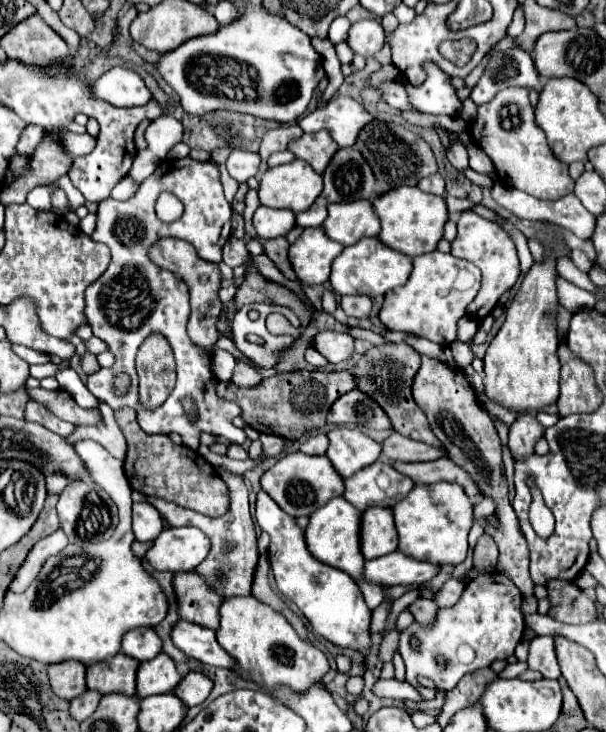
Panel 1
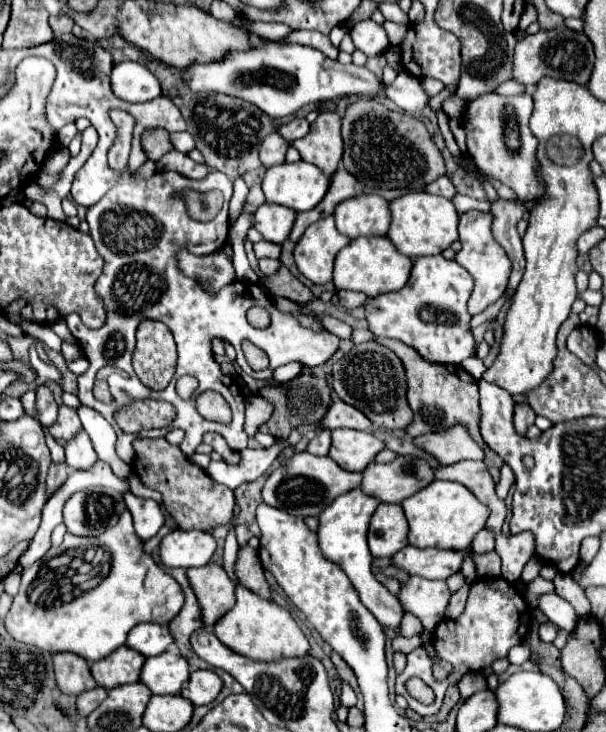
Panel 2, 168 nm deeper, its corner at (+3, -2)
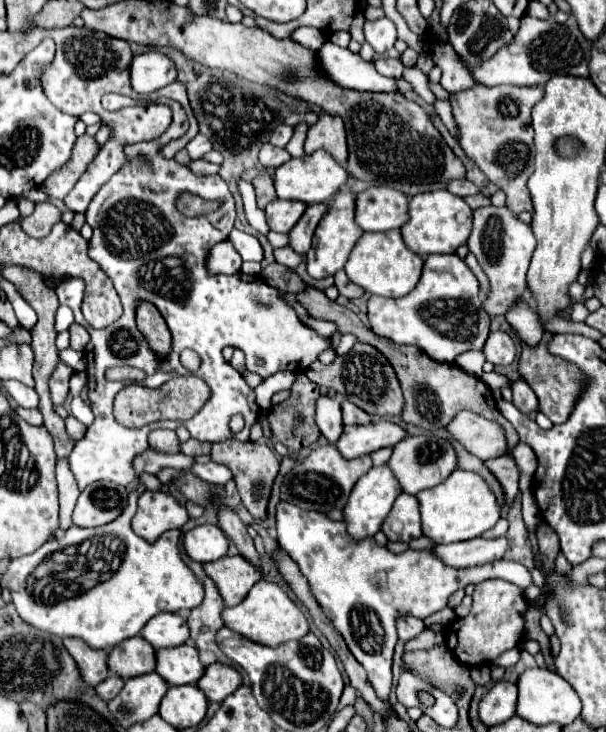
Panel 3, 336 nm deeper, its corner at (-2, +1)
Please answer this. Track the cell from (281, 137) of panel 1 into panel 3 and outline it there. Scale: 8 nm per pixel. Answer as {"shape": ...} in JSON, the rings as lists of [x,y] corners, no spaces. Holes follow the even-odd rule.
{"shape":[[[264,144],[262,150],[260,150],[260,162],[264,166],[272,166],[272,168],[278,168],[280,164],[288,162],[292,156],[284,150],[284,148],[278,148],[278,146],[272,146],[272,144]]]}

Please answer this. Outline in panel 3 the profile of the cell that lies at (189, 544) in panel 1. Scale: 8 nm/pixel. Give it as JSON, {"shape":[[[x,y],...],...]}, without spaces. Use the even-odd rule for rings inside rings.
{"shape":[[[204,524],[204,526],[196,526],[192,530],[188,530],[184,534],[184,550],[188,554],[188,558],[206,564],[206,562],[214,562],[218,558],[222,558],[228,550],[228,538],[226,534],[212,524]]]}

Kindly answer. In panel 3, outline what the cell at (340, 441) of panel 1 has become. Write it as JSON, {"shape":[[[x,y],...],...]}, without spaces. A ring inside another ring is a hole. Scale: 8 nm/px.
{"shape":[[[386,420],[376,424],[372,422],[366,426],[344,426],[344,432],[336,442],[336,448],[346,460],[352,460],[352,458],[372,454],[386,446],[394,446],[404,436],[406,432],[400,426]]]}

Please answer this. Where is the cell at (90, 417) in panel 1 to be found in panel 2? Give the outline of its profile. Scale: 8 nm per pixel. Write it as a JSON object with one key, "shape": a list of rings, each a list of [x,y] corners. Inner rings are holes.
{"shape":[[[59,407],[59,417],[57,417],[57,423],[53,423],[53,427],[49,427],[51,435],[55,439],[71,439],[77,431],[81,429],[81,421],[77,417],[77,411],[71,409],[71,407]]]}

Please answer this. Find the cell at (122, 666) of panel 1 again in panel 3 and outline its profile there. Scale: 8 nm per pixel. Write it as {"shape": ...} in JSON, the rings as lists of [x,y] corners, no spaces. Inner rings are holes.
{"shape":[[[134,636],[108,652],[108,668],[124,680],[150,674],[156,668],[156,652],[142,636]]]}

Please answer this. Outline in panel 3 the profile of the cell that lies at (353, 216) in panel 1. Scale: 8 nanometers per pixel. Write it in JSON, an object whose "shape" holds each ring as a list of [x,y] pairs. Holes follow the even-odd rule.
{"shape":[[[372,186],[356,194],[354,222],[362,230],[382,232],[400,228],[408,220],[408,198],[388,186]]]}

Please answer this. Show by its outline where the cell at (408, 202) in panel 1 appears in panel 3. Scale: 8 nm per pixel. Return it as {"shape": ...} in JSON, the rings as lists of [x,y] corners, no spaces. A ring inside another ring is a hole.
{"shape":[[[446,189],[422,192],[410,198],[408,222],[400,228],[404,244],[418,256],[426,258],[430,254],[456,252],[458,246],[466,244],[472,230],[472,210],[460,198]]]}

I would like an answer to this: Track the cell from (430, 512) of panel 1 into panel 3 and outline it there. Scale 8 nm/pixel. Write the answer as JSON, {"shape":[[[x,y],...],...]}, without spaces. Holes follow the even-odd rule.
{"shape":[[[454,470],[442,484],[422,490],[416,494],[422,516],[422,534],[436,544],[452,544],[482,536],[482,532],[494,528],[500,520],[500,508],[496,496],[490,492],[486,482],[466,470]]]}

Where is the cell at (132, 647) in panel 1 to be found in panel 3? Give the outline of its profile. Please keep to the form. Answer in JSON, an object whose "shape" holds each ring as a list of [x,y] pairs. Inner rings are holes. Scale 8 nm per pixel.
{"shape":[[[160,612],[142,628],[140,636],[146,642],[150,642],[154,650],[158,650],[158,648],[182,646],[190,634],[188,634],[186,620],[182,616]]]}

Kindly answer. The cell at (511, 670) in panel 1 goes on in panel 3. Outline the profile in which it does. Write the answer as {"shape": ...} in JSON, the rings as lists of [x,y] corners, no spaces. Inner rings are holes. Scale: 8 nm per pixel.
{"shape":[[[482,666],[482,668],[472,668],[472,680],[478,684],[478,686],[486,686],[492,678],[490,678],[490,668],[488,666]]]}

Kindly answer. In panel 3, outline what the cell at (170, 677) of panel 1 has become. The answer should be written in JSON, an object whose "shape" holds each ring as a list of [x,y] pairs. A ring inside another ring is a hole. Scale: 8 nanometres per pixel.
{"shape":[[[182,644],[178,648],[156,650],[156,672],[174,686],[196,684],[204,674],[204,666],[198,660],[198,650],[194,646]]]}

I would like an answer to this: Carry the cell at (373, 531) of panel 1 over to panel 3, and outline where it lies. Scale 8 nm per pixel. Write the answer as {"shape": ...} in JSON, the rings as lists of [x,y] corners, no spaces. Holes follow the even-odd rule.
{"shape":[[[400,494],[382,524],[382,532],[392,542],[410,542],[420,538],[420,516],[418,516],[418,500],[412,494]]]}

